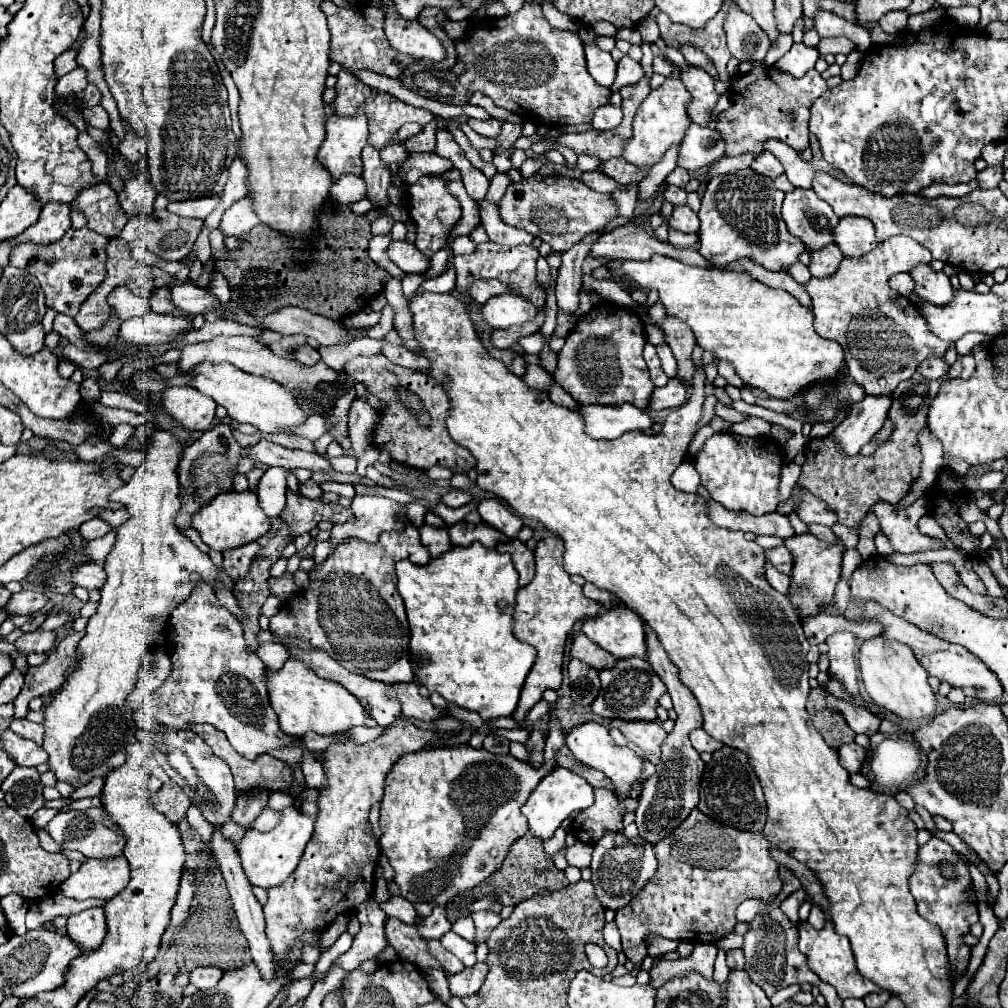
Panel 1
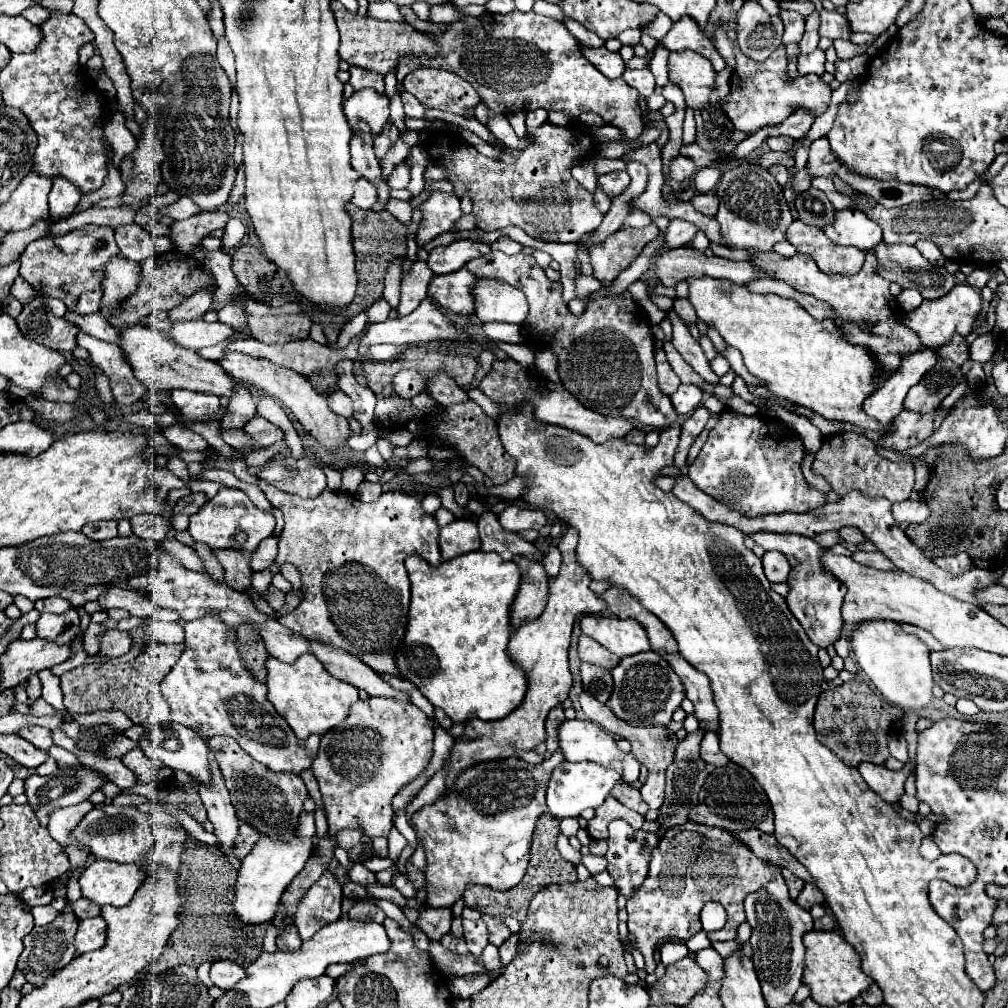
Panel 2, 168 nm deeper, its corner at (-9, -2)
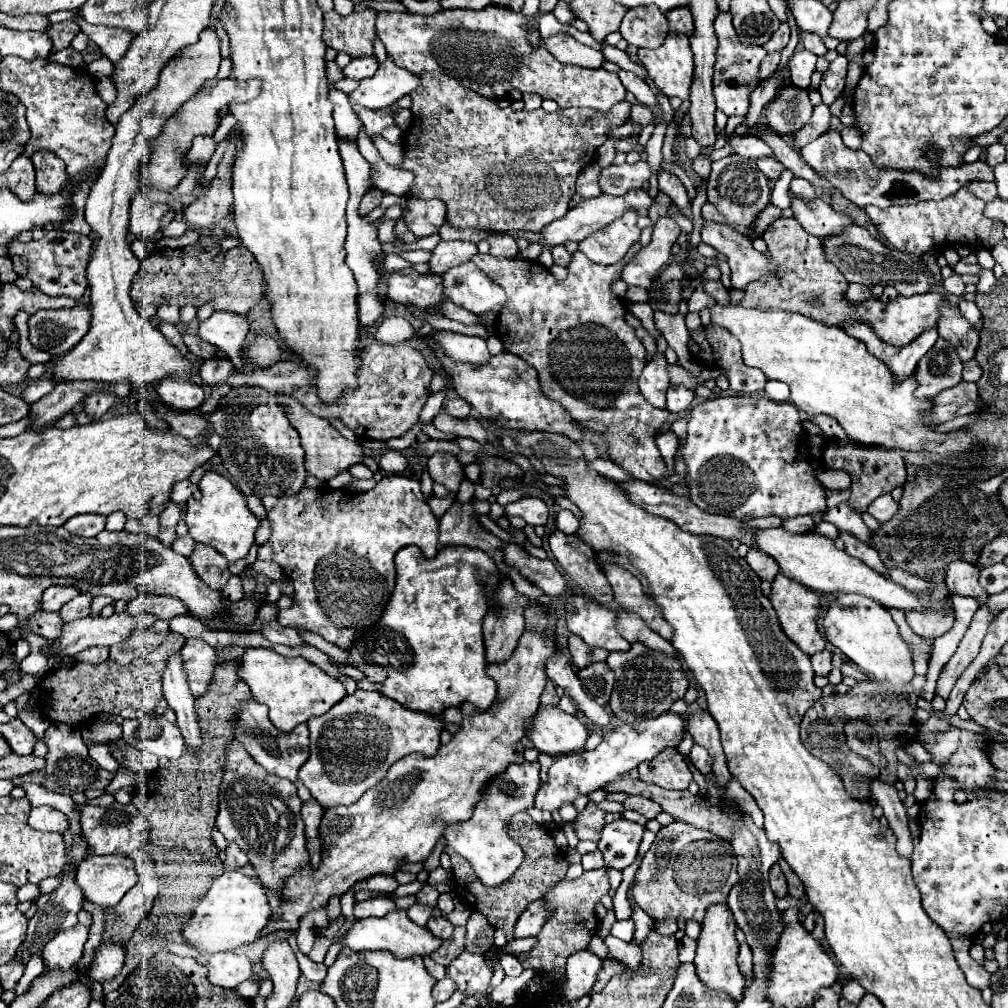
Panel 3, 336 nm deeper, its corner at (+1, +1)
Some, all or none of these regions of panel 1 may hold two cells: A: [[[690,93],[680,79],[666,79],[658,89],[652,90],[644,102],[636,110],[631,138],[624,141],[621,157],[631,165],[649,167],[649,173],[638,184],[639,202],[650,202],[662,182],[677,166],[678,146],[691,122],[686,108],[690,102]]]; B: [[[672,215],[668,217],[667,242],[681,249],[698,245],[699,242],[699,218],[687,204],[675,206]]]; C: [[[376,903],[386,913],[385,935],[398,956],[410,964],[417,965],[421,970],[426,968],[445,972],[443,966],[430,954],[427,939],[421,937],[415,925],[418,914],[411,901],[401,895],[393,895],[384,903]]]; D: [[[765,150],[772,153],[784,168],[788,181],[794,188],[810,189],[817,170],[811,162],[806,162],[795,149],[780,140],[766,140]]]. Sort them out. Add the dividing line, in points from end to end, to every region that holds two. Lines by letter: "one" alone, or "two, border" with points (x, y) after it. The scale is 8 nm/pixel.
A: two, border (677, 147), (669, 147), (661, 159), (649, 168)
B: two, border (669, 229), (674, 228), (686, 233), (698, 233)
C: two, border (387, 918), (395, 916), (407, 924), (414, 924)
D: one

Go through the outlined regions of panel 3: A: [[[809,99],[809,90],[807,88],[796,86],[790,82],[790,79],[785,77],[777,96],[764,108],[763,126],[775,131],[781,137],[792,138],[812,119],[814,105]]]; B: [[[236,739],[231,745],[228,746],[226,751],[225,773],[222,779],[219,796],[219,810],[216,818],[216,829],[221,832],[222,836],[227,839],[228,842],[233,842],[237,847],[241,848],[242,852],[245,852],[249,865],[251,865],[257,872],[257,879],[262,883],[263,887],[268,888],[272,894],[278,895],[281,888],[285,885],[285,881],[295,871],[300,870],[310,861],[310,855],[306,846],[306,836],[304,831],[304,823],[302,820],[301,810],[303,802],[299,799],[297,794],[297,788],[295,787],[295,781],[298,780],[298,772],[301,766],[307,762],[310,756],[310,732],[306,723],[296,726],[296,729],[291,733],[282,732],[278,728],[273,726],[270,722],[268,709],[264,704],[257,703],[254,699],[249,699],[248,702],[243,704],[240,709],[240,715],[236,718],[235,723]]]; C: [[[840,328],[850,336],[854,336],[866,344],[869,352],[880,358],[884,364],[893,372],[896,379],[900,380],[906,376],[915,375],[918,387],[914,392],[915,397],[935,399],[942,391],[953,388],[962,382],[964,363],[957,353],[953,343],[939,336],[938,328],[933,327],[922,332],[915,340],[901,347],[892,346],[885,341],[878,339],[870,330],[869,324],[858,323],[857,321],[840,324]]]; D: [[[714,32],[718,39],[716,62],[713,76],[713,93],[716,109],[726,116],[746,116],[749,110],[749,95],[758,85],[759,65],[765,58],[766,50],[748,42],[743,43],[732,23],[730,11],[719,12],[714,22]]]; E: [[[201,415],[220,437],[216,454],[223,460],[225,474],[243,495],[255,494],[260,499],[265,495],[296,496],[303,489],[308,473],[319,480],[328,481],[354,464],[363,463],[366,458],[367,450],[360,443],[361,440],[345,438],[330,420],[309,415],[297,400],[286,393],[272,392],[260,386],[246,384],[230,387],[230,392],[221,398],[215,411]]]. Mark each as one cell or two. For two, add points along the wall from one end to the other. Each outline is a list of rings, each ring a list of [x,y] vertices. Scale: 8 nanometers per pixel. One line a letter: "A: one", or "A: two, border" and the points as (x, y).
A: one
B: two, border (235, 739), (267, 771), (294, 782)
C: two, border (940, 337), (917, 362), (914, 374)
D: one
E: two, border (280, 393), (278, 400), (298, 431), (304, 452), (304, 468), (308, 472)

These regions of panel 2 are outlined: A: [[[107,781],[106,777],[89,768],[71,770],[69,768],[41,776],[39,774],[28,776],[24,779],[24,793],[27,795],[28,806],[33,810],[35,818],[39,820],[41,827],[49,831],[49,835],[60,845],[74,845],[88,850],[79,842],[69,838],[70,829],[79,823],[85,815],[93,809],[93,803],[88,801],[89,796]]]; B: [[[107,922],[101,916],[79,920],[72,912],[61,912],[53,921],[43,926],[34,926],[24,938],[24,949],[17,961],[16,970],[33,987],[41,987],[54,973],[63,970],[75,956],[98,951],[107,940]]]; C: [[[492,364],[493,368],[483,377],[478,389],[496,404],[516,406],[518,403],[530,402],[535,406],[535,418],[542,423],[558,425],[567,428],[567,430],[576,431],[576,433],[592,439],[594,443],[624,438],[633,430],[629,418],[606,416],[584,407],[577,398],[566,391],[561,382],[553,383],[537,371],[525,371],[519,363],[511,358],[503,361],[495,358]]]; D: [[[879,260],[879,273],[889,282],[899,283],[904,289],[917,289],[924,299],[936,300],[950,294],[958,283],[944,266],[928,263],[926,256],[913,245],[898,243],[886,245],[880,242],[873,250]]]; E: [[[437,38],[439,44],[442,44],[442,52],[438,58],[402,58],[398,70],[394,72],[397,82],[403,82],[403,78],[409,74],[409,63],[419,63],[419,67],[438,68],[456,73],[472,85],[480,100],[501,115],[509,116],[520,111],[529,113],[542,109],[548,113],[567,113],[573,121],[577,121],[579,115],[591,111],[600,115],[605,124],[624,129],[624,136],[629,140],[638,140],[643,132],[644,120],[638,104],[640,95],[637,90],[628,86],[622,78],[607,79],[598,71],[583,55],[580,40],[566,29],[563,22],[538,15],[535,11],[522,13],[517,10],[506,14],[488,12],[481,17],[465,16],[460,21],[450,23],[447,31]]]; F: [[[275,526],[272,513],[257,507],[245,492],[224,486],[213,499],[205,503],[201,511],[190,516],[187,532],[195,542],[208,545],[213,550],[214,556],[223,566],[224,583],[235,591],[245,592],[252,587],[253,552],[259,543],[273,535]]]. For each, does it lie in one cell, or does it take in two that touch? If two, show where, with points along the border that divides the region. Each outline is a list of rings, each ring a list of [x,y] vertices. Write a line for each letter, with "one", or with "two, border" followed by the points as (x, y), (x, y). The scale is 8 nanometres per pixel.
A: two, border (86, 800), (54, 810), (49, 816), (46, 827)
B: two, border (80, 920), (73, 936), (75, 950), (78, 954)
C: one
D: one
E: one
F: two, border (213, 551), (217, 548), (234, 548), (250, 550), (252, 552)

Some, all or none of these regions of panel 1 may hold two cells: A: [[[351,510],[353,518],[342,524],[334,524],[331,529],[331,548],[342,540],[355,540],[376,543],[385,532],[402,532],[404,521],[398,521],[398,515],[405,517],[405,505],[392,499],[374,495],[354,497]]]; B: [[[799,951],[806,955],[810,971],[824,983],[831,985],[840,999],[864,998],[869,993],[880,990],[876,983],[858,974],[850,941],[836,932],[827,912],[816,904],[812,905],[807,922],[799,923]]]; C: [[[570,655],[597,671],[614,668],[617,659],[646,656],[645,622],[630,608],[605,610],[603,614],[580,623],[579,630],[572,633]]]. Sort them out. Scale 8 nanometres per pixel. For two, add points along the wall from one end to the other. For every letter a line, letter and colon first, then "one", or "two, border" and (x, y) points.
A: one
B: two, border (828, 919), (821, 928), (817, 929), (807, 923)
C: two, border (579, 631), (583, 632), (616, 659)

